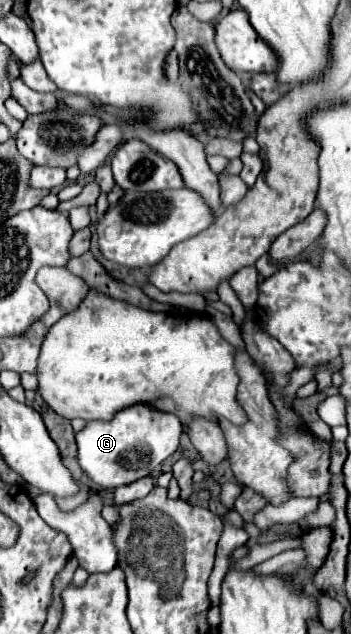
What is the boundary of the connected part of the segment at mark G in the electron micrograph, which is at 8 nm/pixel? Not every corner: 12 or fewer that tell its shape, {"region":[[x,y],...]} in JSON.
{"region":[[127,406],[77,432],[103,490],[151,476],[179,448],[175,414]]}

